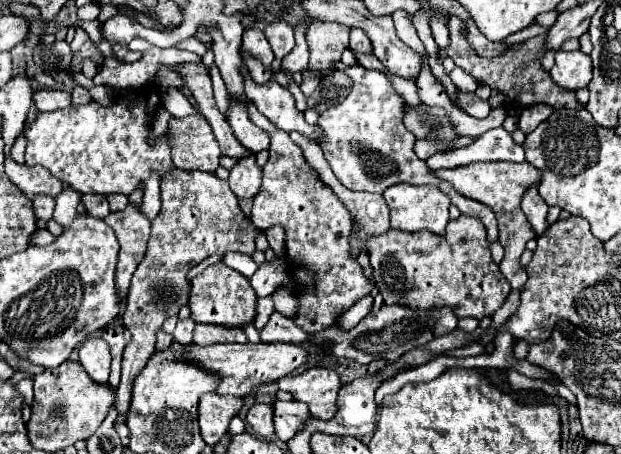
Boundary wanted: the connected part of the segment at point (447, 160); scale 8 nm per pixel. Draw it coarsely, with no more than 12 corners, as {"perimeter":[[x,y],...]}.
{"perimeter":[[505,128],[431,156],[433,170],[473,162],[523,162],[523,146]]}

